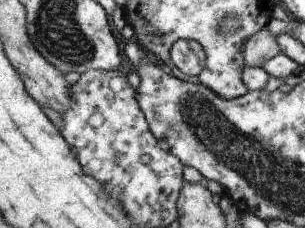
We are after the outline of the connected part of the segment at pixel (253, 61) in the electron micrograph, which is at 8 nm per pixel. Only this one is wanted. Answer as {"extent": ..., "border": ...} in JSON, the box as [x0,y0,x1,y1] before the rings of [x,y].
{"extent":[244,28,281,68],"border":[[[263,28],[249,39],[244,47],[245,68],[263,68],[281,52],[277,36]]]}

